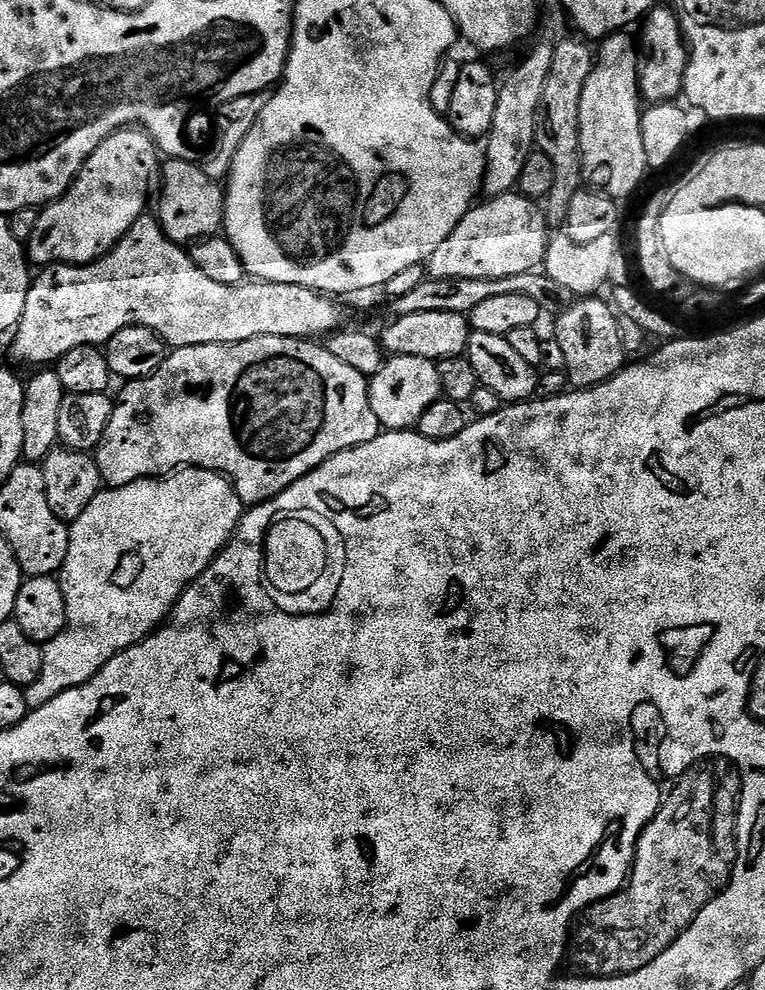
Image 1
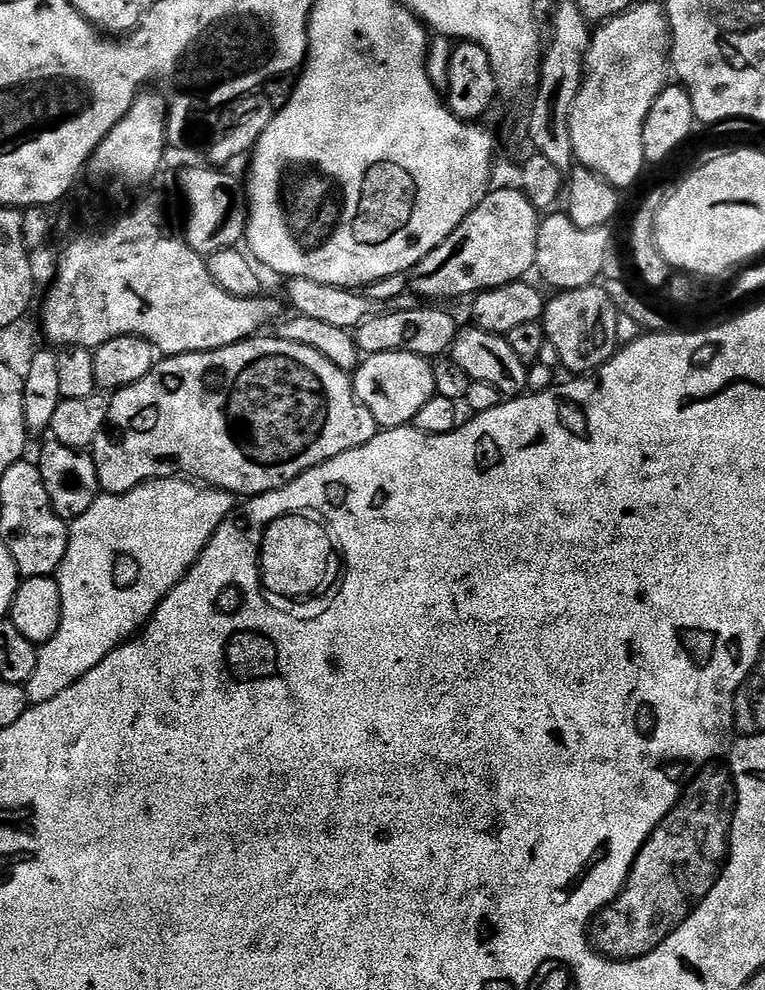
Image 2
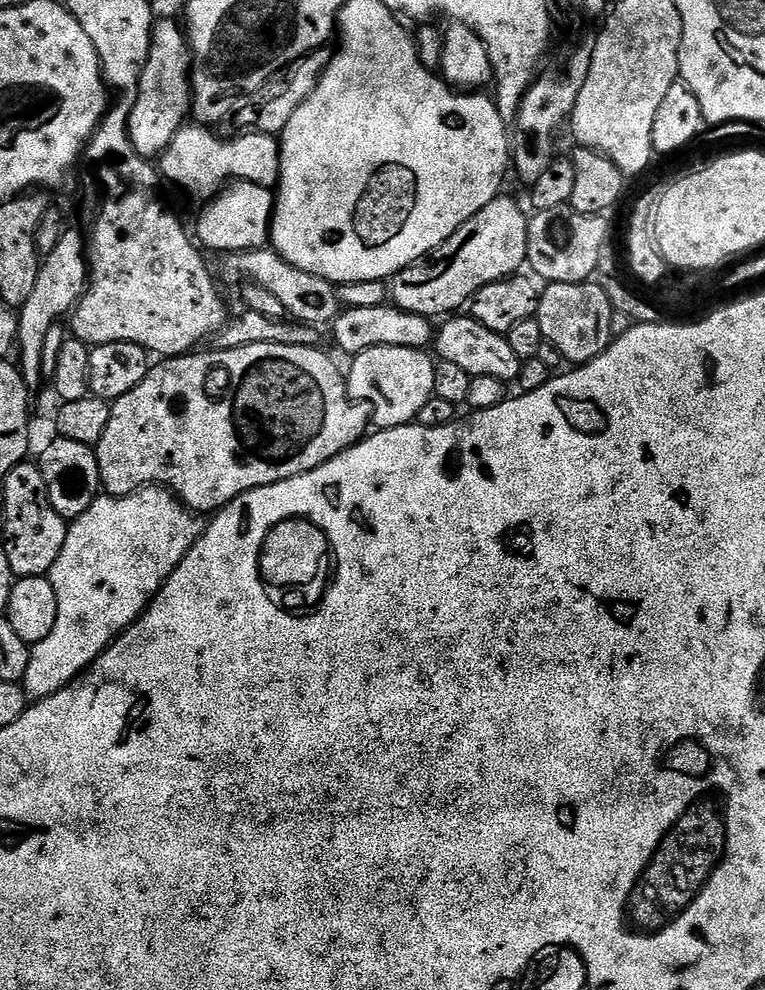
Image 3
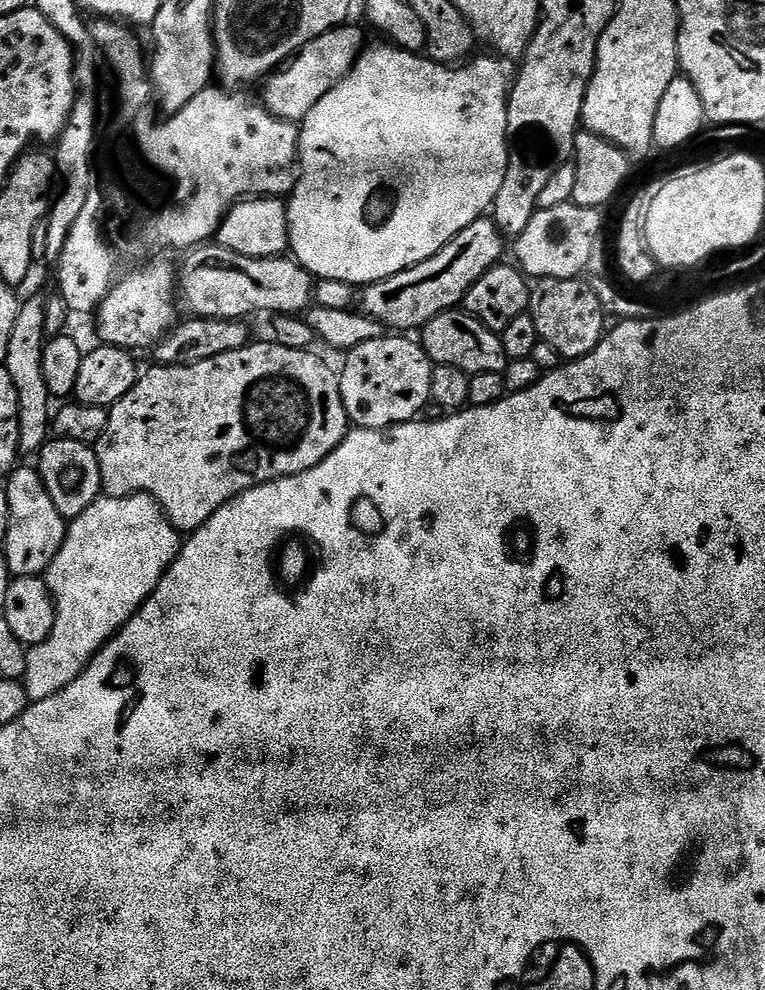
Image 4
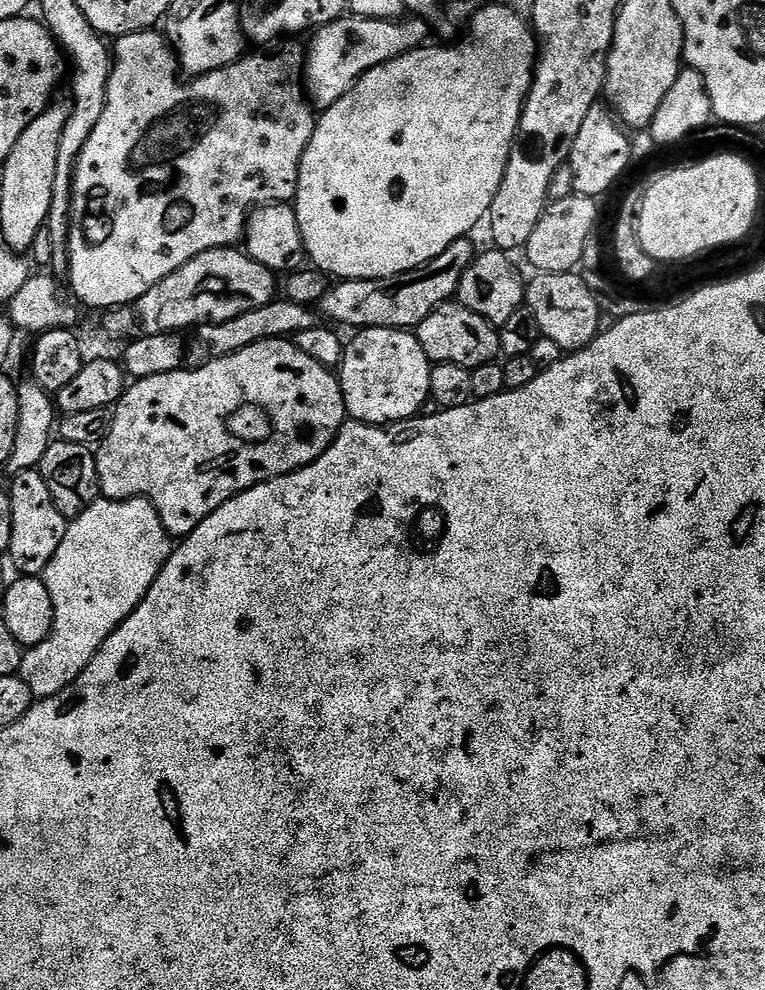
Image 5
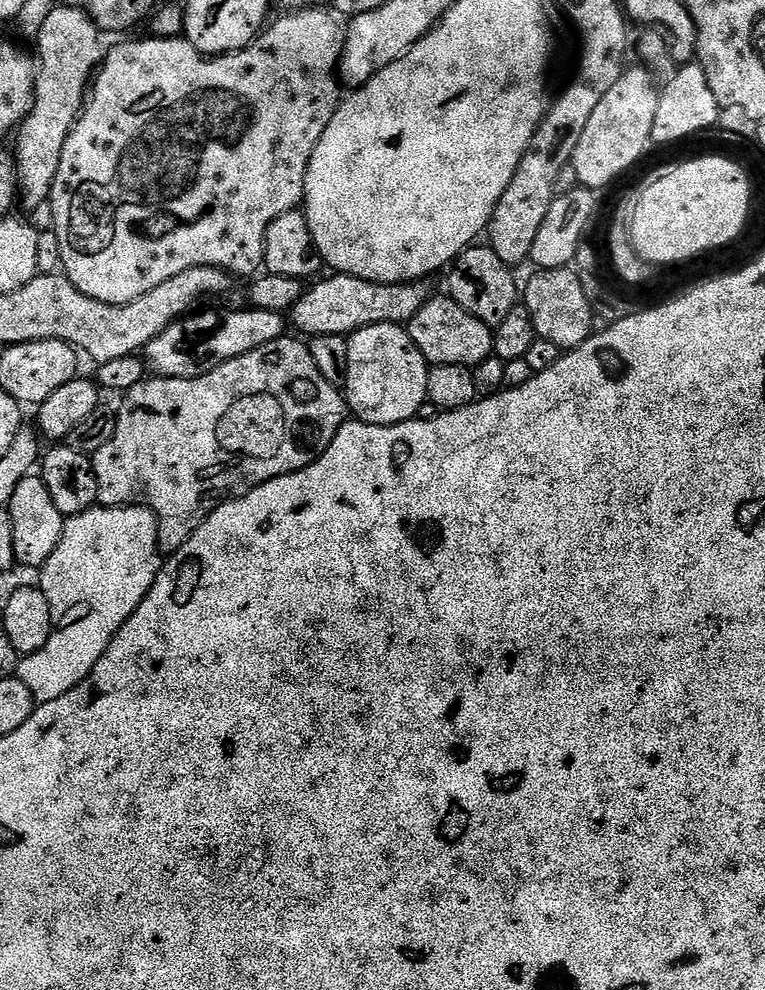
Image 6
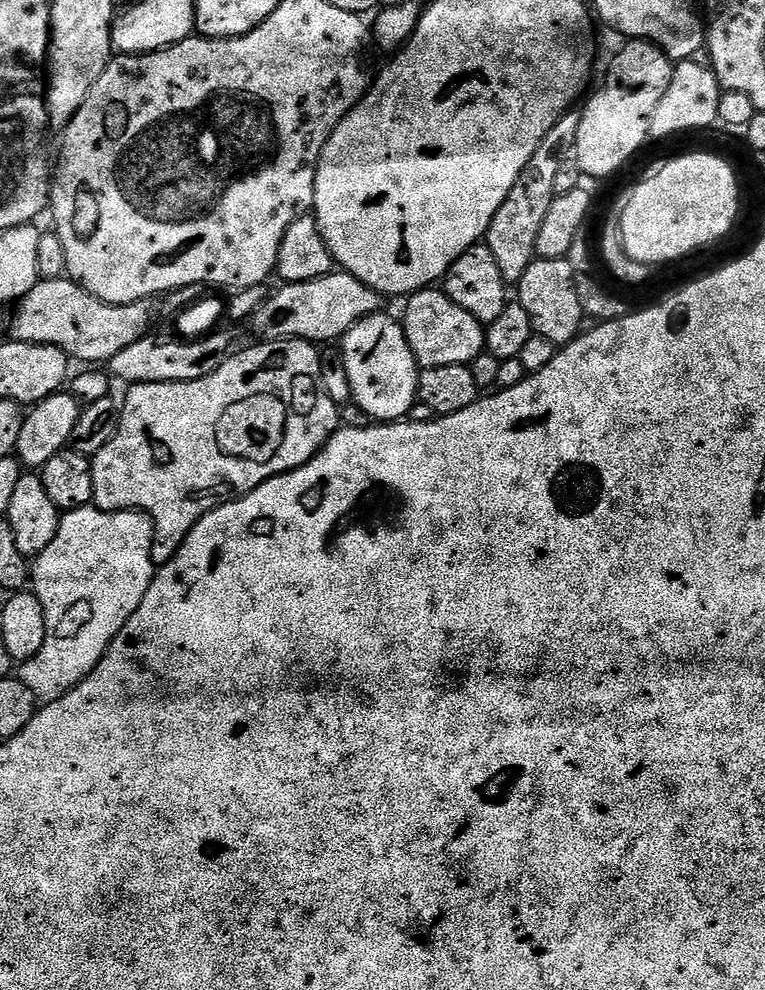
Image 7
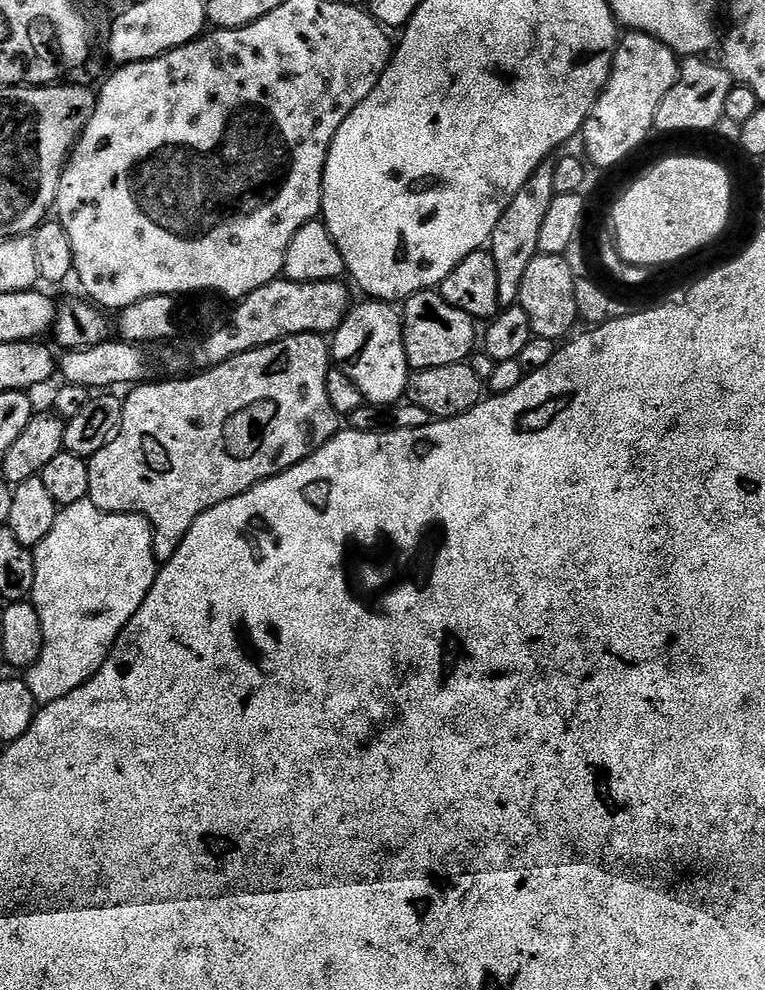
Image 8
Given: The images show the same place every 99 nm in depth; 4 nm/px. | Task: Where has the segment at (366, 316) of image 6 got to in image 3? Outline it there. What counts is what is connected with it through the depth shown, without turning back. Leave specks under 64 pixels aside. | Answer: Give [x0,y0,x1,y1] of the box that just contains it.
[391,194,529,318]

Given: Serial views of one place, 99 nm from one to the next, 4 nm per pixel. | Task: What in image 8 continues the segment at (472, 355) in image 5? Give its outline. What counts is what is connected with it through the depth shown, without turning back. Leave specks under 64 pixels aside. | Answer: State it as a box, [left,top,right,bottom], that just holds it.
[402,290,478,370]

